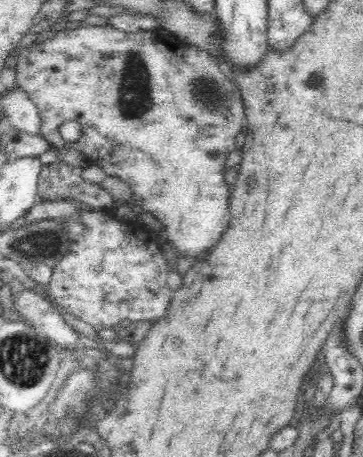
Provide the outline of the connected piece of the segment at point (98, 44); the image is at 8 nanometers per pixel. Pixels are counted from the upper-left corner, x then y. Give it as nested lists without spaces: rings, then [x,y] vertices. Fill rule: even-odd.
[[[89,25],[87,27],[79,26],[76,29],[66,27],[43,43],[32,42],[27,49],[20,51],[16,71],[16,86],[25,91],[37,107],[41,119],[39,135],[51,145],[80,151],[83,155],[86,155],[91,164],[101,167],[106,175],[118,177],[134,194],[134,204],[140,205],[143,211],[149,211],[161,222],[161,232],[176,252],[186,257],[193,257],[194,260],[204,260],[205,256],[203,255],[206,255],[219,241],[231,219],[229,211],[231,188],[224,180],[224,165],[229,154],[235,150],[235,137],[245,127],[244,101],[233,78],[230,65],[219,63],[207,52],[197,47],[187,46],[161,30],[139,30],[127,33],[109,25]],[[67,121],[77,121],[83,126],[83,133],[75,142],[64,140],[59,134],[59,127]]]

